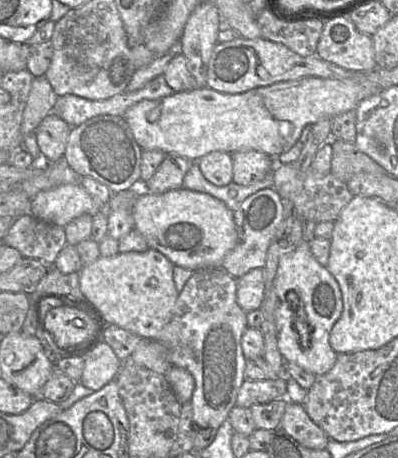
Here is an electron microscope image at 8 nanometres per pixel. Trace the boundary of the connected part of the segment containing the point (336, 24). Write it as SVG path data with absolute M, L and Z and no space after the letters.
M337 17L324 23L316 54L349 71L377 68L372 36L359 32L349 18Z

